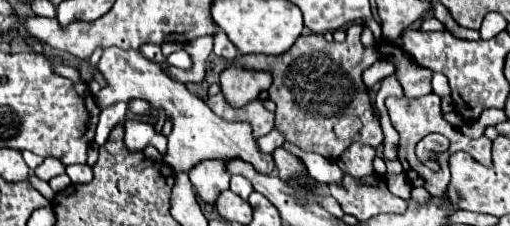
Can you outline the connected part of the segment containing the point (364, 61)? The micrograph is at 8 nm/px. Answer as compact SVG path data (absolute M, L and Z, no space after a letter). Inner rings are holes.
M350 24L346 28L346 40L340 44L340 42L326 42L322 34L302 34L296 44L280 54L280 56L238 56L234 60L230 60L228 64L230 66L240 66L240 68L246 68L246 70L264 70L264 72L270 72L274 82L272 82L272 88L268 90L270 94L270 100L276 104L276 130L280 130L284 134L284 138L292 144L296 144L300 150L304 152L316 152L316 154L322 154L324 158L330 158L330 160L336 160L340 154L344 154L352 142L362 142L362 144L368 144L372 148L378 148L382 142L384 142L384 132L380 128L380 118L378 114L374 112L372 104L370 104L370 98L368 98L368 90L366 86L362 84L362 70L366 70L368 66L372 66L380 56L376 54L376 42L374 46L370 48L364 48L362 42L360 42L360 34L362 34L362 24ZM348 104L350 104L350 114L352 116L358 116L362 120L362 130L358 132L356 138L352 140L338 140L334 136L334 130L332 126L336 124L336 120L342 116L342 114L348 114Z

